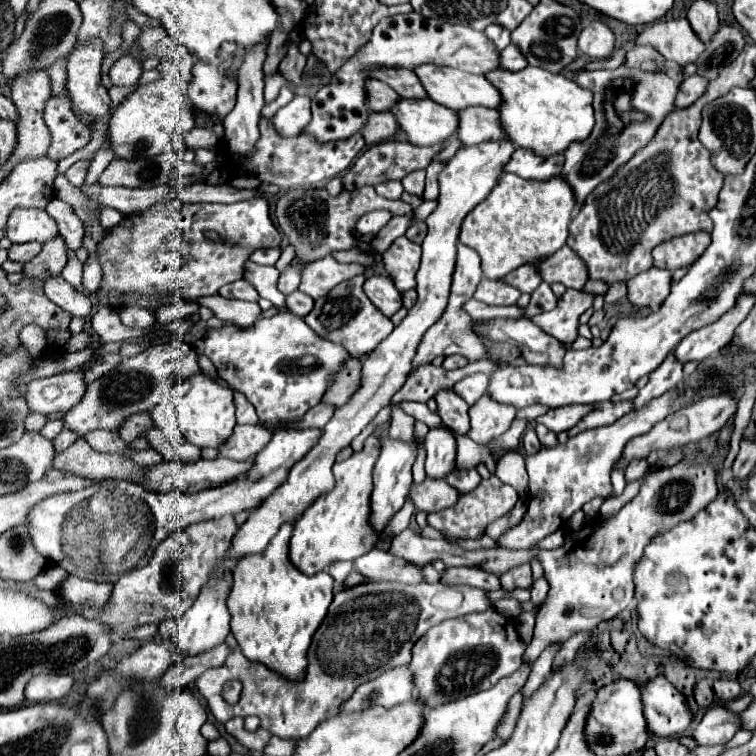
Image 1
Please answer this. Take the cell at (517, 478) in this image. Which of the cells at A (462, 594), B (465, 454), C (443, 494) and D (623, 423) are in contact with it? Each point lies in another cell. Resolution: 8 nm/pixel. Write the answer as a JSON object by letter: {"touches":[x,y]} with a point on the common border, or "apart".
{"A":"apart","B":{"touches":[496,465]},"C":"apart","D":{"touches":[527,477]}}

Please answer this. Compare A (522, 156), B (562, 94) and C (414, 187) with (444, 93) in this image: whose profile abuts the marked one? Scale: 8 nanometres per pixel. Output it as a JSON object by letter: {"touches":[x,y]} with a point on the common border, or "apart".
{"A":"apart","B":{"touches":[496,89]},"C":"apart"}

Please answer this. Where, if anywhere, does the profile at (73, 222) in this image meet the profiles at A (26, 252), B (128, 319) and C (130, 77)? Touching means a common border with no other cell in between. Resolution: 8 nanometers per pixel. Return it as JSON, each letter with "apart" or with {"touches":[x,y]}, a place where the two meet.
{"A":"apart","B":"apart","C":"apart"}

